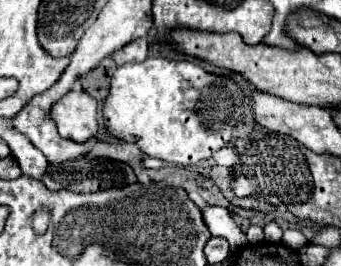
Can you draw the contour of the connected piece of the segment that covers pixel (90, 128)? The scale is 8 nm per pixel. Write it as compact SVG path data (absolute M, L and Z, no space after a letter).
M70 91L54 103L52 119L60 137L86 143L98 133L98 103L84 91Z

